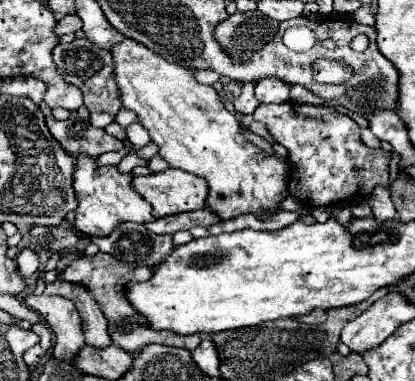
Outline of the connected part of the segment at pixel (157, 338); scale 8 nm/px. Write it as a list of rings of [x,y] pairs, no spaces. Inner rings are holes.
[[[97,253],[93,257],[81,257],[77,261],[73,261],[63,273],[61,273],[61,279],[63,281],[71,281],[71,283],[81,283],[85,287],[91,289],[93,297],[97,299],[101,311],[105,311],[105,317],[109,321],[109,335],[113,339],[115,345],[119,345],[121,349],[133,353],[137,349],[141,349],[141,345],[147,345],[147,343],[161,343],[161,345],[177,345],[177,347],[185,347],[185,349],[195,349],[199,343],[201,343],[201,337],[199,335],[189,335],[189,337],[181,337],[181,335],[175,335],[175,333],[165,333],[165,331],[153,331],[149,329],[145,317],[141,317],[131,305],[123,305],[125,299],[123,299],[123,287],[125,283],[129,281],[147,281],[149,277],[153,275],[153,271],[149,267],[133,267],[131,265],[131,277],[129,277],[129,263],[125,261],[119,261],[115,259],[113,255],[109,253]]]

